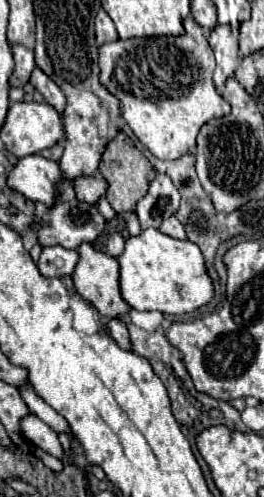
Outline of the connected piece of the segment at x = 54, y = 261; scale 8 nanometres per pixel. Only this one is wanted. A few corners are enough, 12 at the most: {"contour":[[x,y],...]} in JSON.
{"contour":[[42,248],[38,268],[44,276],[70,276],[76,250]]}

